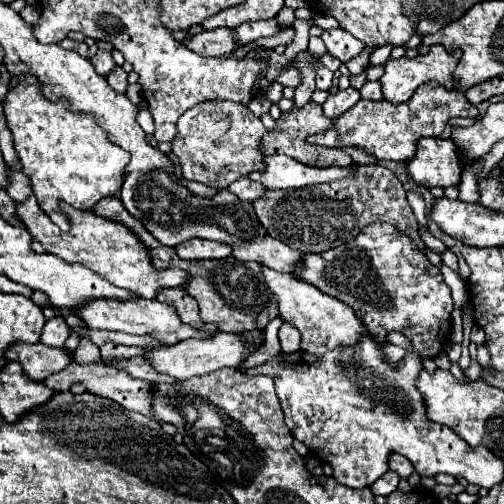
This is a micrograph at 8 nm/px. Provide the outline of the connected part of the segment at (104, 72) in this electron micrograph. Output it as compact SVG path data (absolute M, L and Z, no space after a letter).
M98 50L96 56L94 56L90 62L94 64L94 68L96 68L96 72L98 72L100 76L108 76L108 74L116 68L110 52L106 52L106 50Z

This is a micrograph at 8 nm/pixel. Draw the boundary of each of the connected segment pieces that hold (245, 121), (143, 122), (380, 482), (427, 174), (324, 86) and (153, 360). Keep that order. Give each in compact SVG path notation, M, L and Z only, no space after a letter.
M230 100L200 102L178 118L176 130L172 154L178 158L182 166L182 178L186 180L202 182L210 188L222 190L240 176L248 176L250 172L264 168L260 140L266 128L244 104Z
M139 109L136 120L138 124L140 124L142 129L146 132L146 134L154 134L155 126L153 122L153 117L148 109Z
M388 470L384 476L380 476L380 478L370 486L370 490L372 490L374 494L378 494L378 496L386 496L386 494L390 494L390 492L394 492L394 490L398 488L398 480L400 480L400 476L398 476L394 470Z
M422 138L422 140L418 142L418 150L416 150L414 158L406 162L406 168L408 168L410 178L412 178L418 186L424 186L424 188L434 188L434 186L448 188L448 186L460 184L462 164L458 162L456 146L454 146L450 140L444 140L444 138Z
M318 62L316 72L318 72L318 76L316 76L316 84L318 84L318 88L320 88L320 90L328 90L328 88L332 86L332 78L334 78L334 74L332 74L330 70L324 70L320 62Z
M218 332L212 338L200 340L200 338L190 338L190 340L182 340L178 344L172 346L158 346L158 348L144 348L142 358L160 374L168 374L174 380L188 380L192 376L200 376L200 374L208 374L216 368L224 368L224 366L232 366L236 368L240 364L240 356L244 354L244 342L240 340L238 334L226 334L226 332Z

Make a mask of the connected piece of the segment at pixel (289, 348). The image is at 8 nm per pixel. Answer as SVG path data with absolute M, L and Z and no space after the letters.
M282 324L282 328L280 328L280 344L282 344L284 352L294 353L294 350L300 348L300 341L300 332L296 332L296 328L292 328L292 324Z

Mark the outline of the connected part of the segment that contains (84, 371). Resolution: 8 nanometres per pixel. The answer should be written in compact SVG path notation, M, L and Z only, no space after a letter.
M70 362L62 372L56 372L48 378L42 380L44 386L56 390L56 392L66 392L70 390L74 384L82 384L88 392L96 394L96 396L102 396L102 398L108 398L108 400L114 400L118 402L120 406L128 408L128 410L136 410L136 412L144 412L152 418L152 414L148 412L150 408L150 398L148 398L148 382L144 380L136 380L132 376L128 376L126 372L120 372L118 368L112 368L112 366L104 366L104 364L76 364L76 362Z

